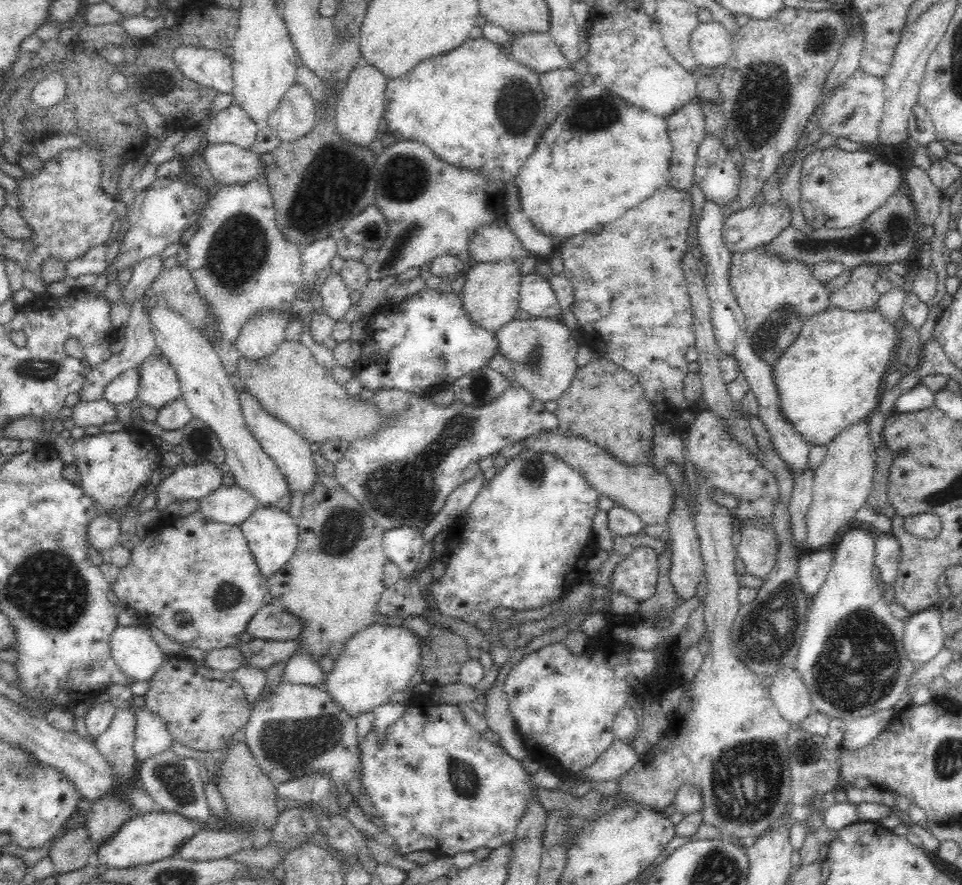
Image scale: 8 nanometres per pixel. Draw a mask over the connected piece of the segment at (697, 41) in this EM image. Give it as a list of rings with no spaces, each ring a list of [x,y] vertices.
[[[719,22],[699,23],[690,36],[690,47],[700,69],[724,66],[733,52],[733,33]]]

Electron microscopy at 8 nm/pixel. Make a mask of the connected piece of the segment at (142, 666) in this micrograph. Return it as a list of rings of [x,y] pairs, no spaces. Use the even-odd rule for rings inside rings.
[[[118,625],[110,638],[111,655],[116,664],[124,673],[130,682],[143,681],[150,679],[160,668],[165,660],[165,654],[154,641],[154,633],[151,629],[146,629],[141,625],[120,626]]]

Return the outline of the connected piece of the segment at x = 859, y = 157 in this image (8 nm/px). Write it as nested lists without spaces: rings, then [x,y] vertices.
[[[836,146],[814,150],[804,157],[800,178],[800,209],[814,229],[858,225],[878,210],[892,194],[907,190],[900,169],[886,164],[872,152],[844,151]]]

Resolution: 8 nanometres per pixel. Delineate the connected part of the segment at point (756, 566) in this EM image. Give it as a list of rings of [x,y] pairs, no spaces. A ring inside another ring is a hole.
[[[746,523],[741,526],[741,540],[737,547],[737,557],[740,557],[744,564],[746,573],[754,577],[764,579],[776,564],[778,552],[778,541],[772,525],[758,527],[754,523]]]

